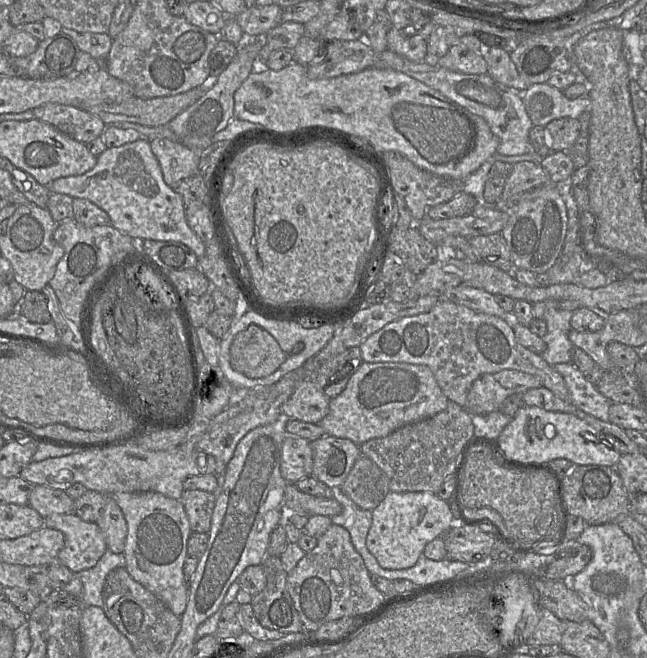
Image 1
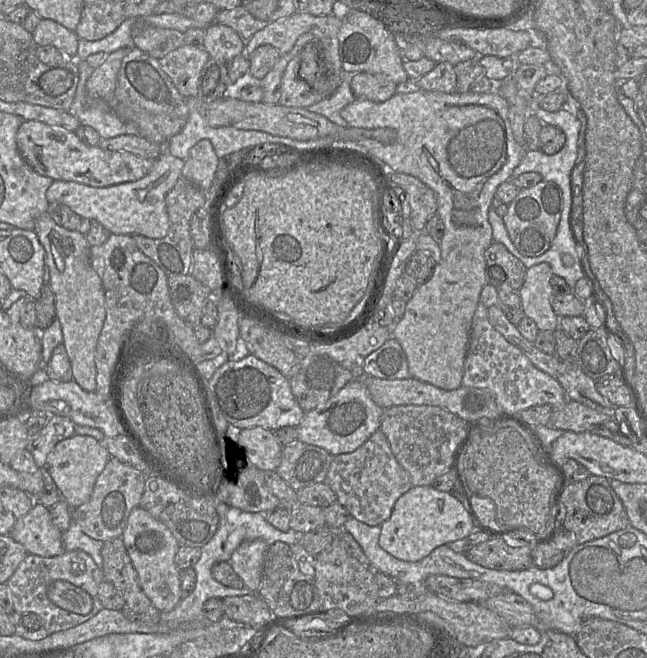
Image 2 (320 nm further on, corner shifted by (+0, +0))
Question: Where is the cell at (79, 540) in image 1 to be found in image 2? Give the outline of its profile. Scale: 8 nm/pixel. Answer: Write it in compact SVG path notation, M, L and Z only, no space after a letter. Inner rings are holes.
M36 502L33 508L16 522L9 536L21 544L28 554L54 557L65 552L62 534L52 522L50 509Z

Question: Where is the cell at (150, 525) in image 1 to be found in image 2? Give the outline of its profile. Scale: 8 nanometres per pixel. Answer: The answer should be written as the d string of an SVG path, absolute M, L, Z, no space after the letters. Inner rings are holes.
M139 506L131 511L121 538L143 592L160 612L173 610L182 599L181 570L175 563L179 542L162 522Z

